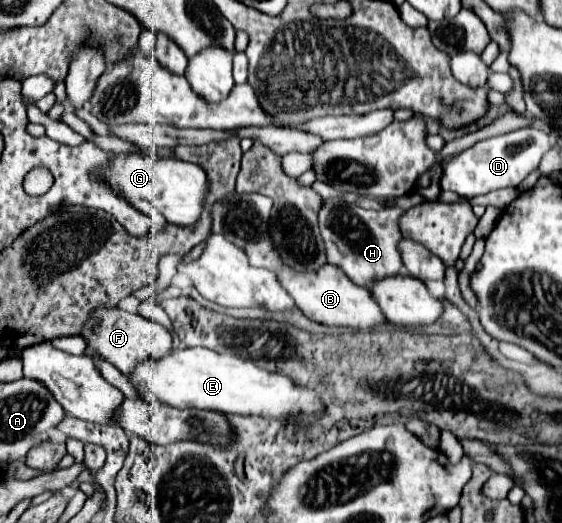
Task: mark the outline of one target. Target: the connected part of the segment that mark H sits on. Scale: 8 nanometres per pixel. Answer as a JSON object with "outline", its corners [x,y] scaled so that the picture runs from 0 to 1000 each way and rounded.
{"outline":[[[607,375],[575,382],[575,394],[568,402],[568,440],[582,470],[582,501],[610,512],[610,520],[639,547],[657,547],[664,535],[710,524],[717,501],[706,470],[714,455],[710,417],[717,405],[717,398],[689,398],[674,405],[649,402]]]}

